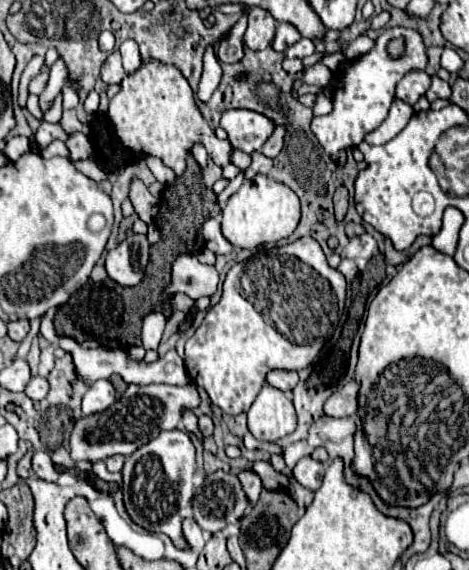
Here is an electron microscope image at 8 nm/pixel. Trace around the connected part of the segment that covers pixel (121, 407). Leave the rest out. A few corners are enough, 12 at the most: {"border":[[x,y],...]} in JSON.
{"border":[[194,383],[128,385],[76,421],[74,461],[132,455],[194,411]]}

